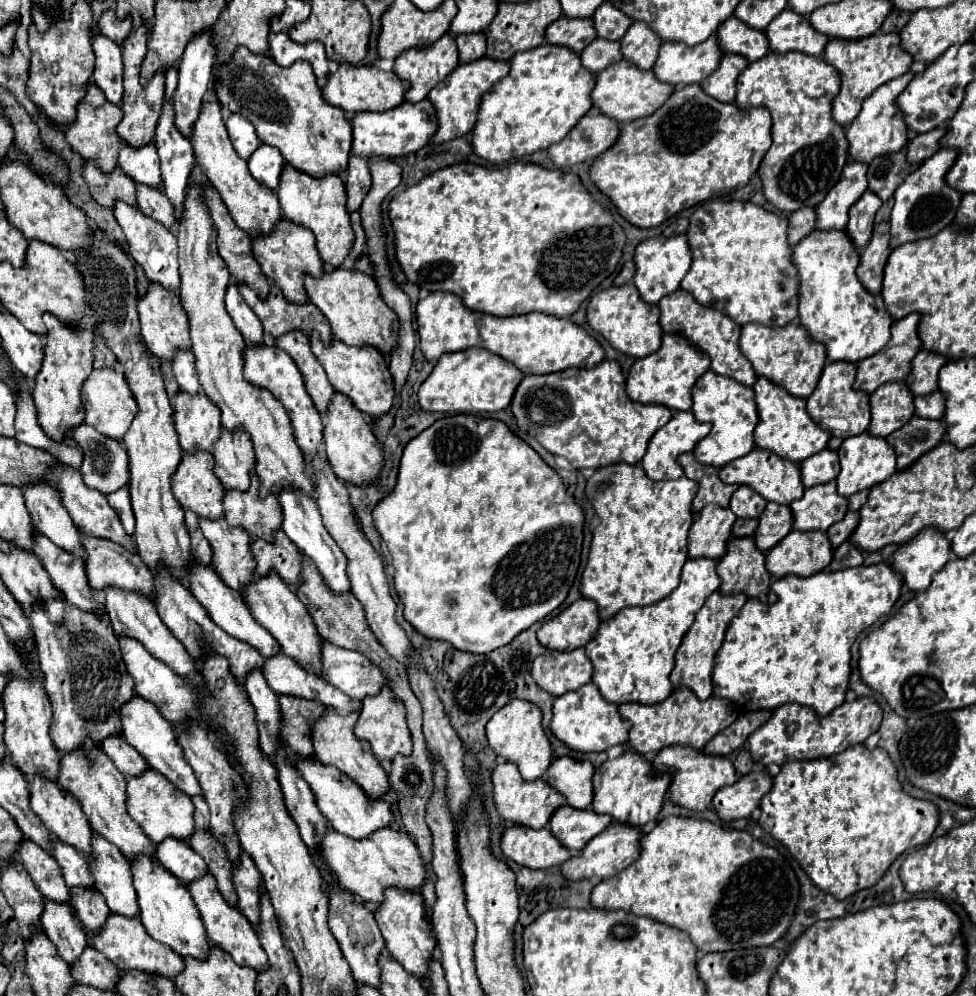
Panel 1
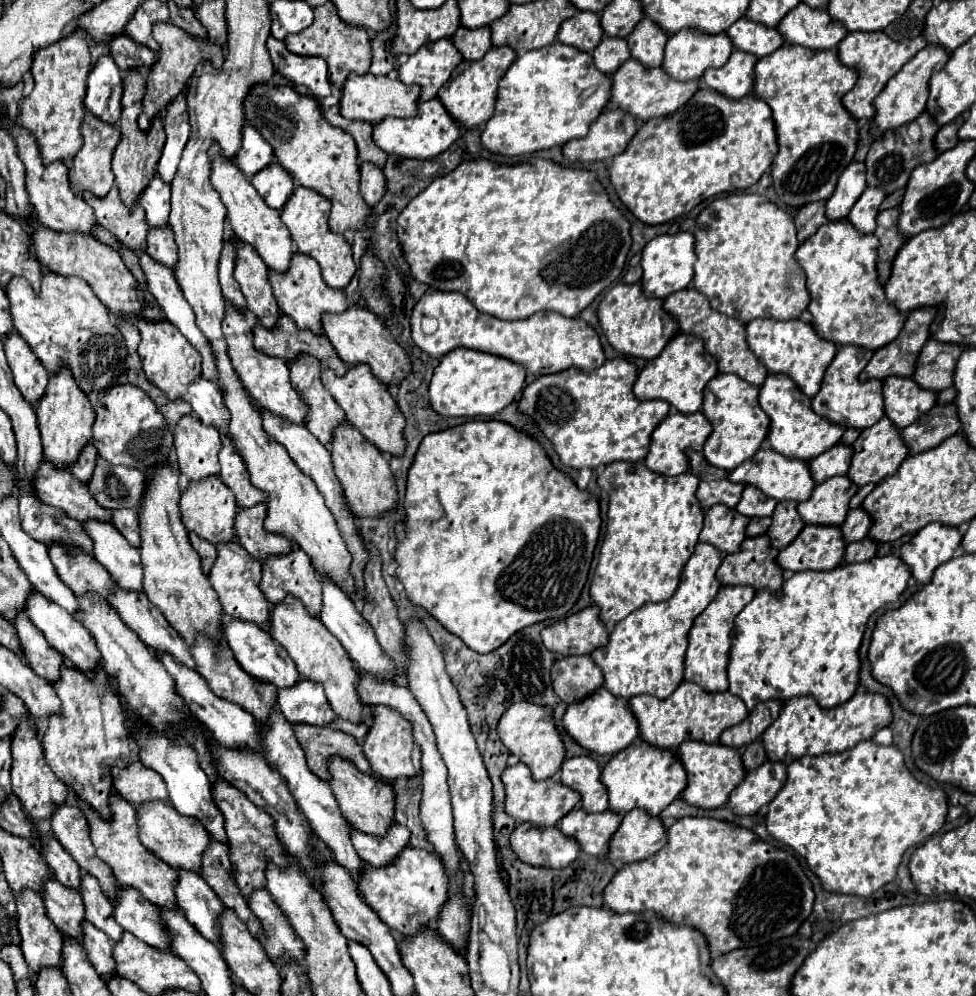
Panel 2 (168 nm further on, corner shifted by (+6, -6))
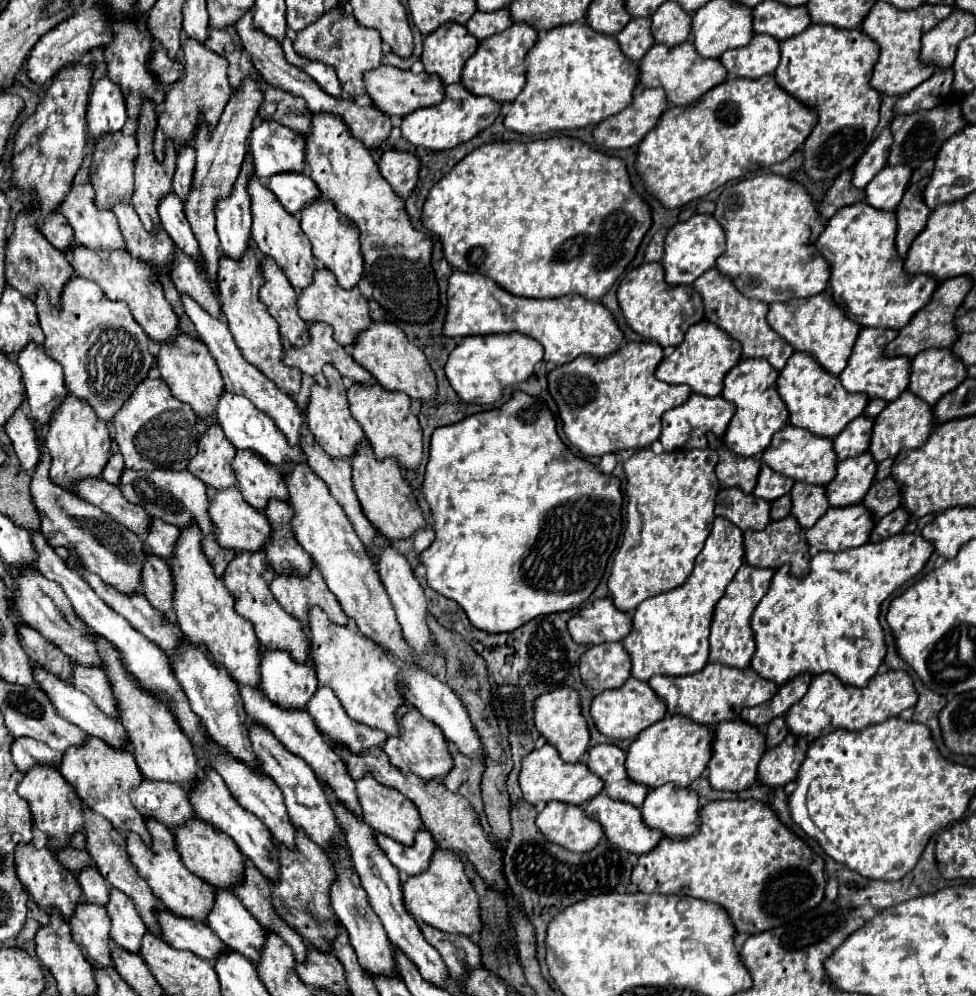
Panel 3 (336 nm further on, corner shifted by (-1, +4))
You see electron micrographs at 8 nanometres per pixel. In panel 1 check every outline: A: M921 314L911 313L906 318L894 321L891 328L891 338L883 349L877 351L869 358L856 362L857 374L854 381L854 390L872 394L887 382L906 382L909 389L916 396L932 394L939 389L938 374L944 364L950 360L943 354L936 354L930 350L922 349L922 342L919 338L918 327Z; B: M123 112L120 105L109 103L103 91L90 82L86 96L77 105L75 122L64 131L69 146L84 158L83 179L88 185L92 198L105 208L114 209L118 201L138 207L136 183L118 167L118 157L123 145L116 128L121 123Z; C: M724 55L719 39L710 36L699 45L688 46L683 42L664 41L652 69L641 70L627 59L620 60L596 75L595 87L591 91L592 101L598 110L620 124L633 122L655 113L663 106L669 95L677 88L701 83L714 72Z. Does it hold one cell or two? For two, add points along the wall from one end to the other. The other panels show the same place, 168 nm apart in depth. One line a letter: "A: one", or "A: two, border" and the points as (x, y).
A: two, border (921, 349), (912, 358), (910, 362), (911, 367), (904, 381)
B: two, border (85, 161), (91, 160), (104, 172), (109, 172), (117, 167)
C: two, border (652, 68), (662, 81), (666, 81), (676, 88)

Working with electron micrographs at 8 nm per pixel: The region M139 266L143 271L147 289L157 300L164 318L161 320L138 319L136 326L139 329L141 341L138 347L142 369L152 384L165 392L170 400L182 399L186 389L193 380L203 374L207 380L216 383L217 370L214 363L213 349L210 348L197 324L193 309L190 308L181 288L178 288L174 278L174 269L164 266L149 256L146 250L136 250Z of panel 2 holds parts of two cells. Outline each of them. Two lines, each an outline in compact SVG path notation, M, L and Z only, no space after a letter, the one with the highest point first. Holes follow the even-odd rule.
M136 250L135 254L137 255L139 266L141 266L141 271L143 271L147 289L149 289L149 293L151 293L155 297L155 300L157 300L164 317L169 320L169 322L175 324L177 329L181 331L181 334L185 336L185 339L189 340L189 343L193 344L194 348L197 348L197 351L202 357L203 376L205 376L207 380L212 380L213 383L216 383L217 370L214 363L213 349L211 349L207 343L205 335L199 330L193 309L190 308L187 301L185 301L185 296L182 296L181 288L178 288L177 281L175 281L174 278L174 269L164 266L164 264L151 258L146 250Z
M142 317L138 319L136 326L141 332L141 344L138 347L139 357L141 357L142 369L148 380L165 392L170 400L182 399L188 385L202 374L201 354L193 344L189 343L189 340L185 339L177 326L165 317L157 321Z

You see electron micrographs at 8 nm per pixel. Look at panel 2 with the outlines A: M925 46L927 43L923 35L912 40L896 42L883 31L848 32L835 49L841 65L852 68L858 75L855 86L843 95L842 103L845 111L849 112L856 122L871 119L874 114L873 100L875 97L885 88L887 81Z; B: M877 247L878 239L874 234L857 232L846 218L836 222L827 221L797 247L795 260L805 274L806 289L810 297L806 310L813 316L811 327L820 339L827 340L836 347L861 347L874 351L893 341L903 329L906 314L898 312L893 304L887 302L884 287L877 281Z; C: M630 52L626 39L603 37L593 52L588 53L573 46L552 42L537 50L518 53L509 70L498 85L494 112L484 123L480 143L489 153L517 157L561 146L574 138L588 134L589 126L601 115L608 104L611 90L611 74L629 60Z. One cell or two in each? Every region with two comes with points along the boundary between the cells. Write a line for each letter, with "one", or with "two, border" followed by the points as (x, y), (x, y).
A: one
B: one
C: two, border (590, 53), (592, 63), (609, 75)

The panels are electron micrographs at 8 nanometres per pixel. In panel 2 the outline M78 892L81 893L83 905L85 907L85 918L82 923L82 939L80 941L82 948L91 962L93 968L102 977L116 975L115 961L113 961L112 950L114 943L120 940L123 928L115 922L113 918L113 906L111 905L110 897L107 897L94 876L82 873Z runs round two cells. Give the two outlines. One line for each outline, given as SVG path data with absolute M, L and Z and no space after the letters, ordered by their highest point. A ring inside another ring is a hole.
M82 873L78 892L81 893L85 907L85 918L99 928L109 939L117 943L120 940L123 928L113 918L113 906L110 897L107 897L94 876Z
M88 920L82 923L82 948L91 962L93 968L102 977L116 975L115 961L113 961L112 950L114 941L105 935L105 932L90 924Z

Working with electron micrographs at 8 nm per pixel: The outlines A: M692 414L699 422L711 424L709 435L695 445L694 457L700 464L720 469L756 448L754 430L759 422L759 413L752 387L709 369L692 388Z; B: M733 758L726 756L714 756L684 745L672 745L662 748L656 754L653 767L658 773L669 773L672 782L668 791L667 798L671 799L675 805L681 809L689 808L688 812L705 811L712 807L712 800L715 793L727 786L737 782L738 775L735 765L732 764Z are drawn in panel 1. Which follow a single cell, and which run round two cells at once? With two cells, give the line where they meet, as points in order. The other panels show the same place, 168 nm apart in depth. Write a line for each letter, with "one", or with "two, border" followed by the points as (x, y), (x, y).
A: one
B: one

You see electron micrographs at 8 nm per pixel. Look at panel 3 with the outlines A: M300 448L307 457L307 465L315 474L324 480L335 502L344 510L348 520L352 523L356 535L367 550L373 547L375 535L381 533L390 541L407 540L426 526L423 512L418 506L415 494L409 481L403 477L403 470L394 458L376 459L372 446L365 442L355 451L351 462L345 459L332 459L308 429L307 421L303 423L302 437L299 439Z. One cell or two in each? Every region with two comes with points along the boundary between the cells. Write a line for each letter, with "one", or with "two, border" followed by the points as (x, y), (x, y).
A: two, border (351, 462), (353, 490), (363, 514), (378, 532)

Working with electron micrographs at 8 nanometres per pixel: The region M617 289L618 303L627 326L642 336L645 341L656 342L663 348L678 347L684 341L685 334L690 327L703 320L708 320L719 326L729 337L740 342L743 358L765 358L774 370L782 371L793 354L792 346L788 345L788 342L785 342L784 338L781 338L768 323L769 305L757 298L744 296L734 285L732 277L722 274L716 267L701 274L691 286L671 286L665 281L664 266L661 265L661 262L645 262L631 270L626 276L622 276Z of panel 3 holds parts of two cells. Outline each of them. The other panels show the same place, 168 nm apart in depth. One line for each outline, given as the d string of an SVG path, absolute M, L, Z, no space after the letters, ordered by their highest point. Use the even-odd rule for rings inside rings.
M645 262L621 277L617 288L618 303L627 326L645 341L656 342L663 348L678 347L688 329L705 320L703 299L691 286L671 286L665 281L661 262Z
M716 267L701 274L694 281L693 289L703 299L705 320L713 322L729 337L740 342L743 358L765 358L774 370L782 371L785 368L793 354L793 348L769 325L769 305L766 302L744 296L734 285L732 277L722 274Z

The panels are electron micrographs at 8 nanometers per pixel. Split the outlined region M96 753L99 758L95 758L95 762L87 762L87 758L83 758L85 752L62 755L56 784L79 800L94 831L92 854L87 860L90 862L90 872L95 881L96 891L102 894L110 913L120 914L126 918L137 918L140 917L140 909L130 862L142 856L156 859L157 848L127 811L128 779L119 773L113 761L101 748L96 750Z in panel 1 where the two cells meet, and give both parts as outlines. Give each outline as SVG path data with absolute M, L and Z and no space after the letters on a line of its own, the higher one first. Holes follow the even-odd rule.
M101 748L96 750L96 753L99 758L95 758L95 762L87 762L87 758L83 758L85 752L62 755L56 784L79 800L94 833L100 834L107 842L116 846L128 861L134 862L137 857L142 856L156 859L155 843L143 833L142 828L134 822L127 811L128 779L125 779L124 774L119 773L113 761L102 752Z
M93 833L92 854L87 857L90 862L90 872L95 881L95 889L104 898L112 914L120 914L126 918L140 917L137 892L135 891L133 872L130 861L120 854L119 849L107 842L103 836Z

